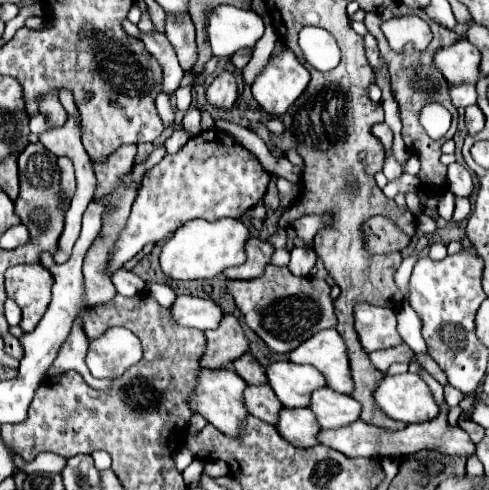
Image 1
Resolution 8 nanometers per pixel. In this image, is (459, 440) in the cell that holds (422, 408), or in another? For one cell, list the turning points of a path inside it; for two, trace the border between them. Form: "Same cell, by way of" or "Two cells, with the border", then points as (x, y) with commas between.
Two cells, with the border (407, 425), (424, 423), (429, 422), (430, 420), (435, 420), (437, 419), (438, 414), (441, 412), (441, 409)

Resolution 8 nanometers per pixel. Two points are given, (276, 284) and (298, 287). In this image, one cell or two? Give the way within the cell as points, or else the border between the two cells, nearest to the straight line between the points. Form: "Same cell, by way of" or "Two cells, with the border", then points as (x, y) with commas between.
Same cell, by way of (286, 293)

